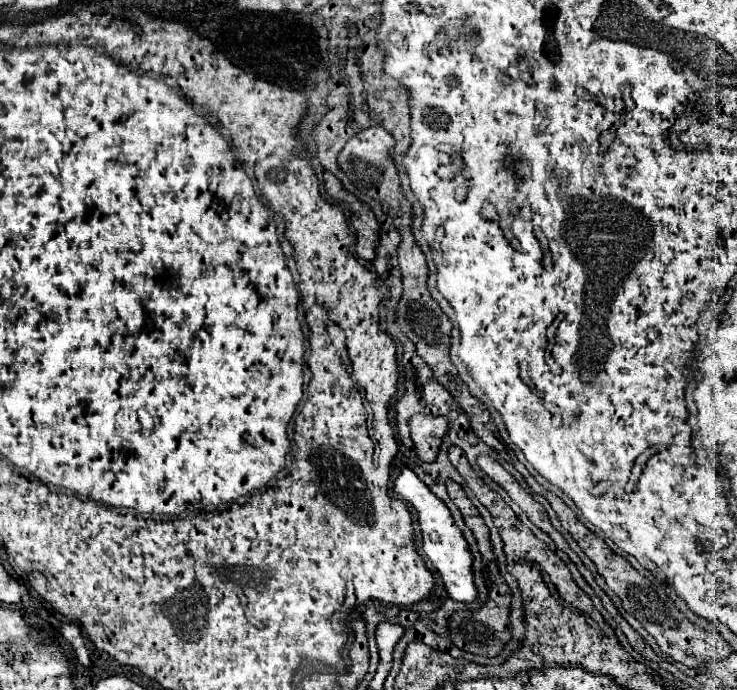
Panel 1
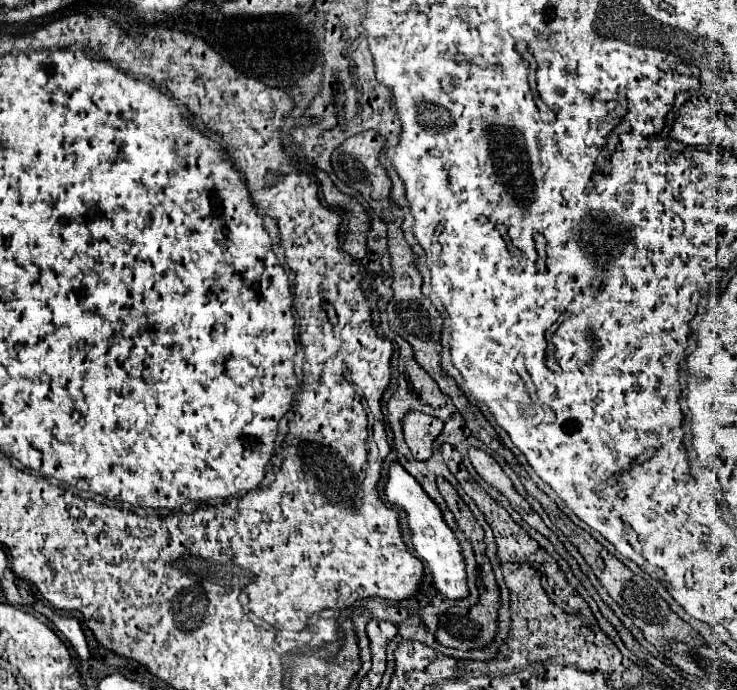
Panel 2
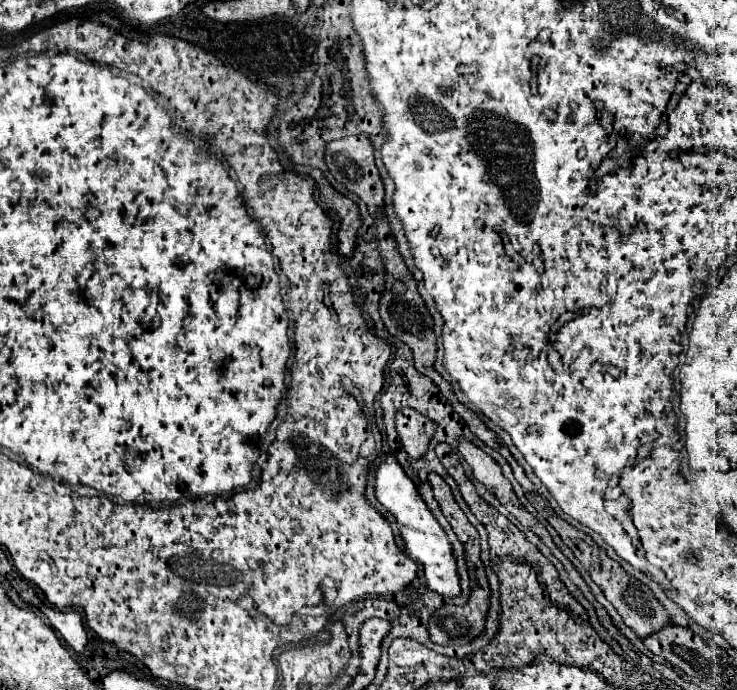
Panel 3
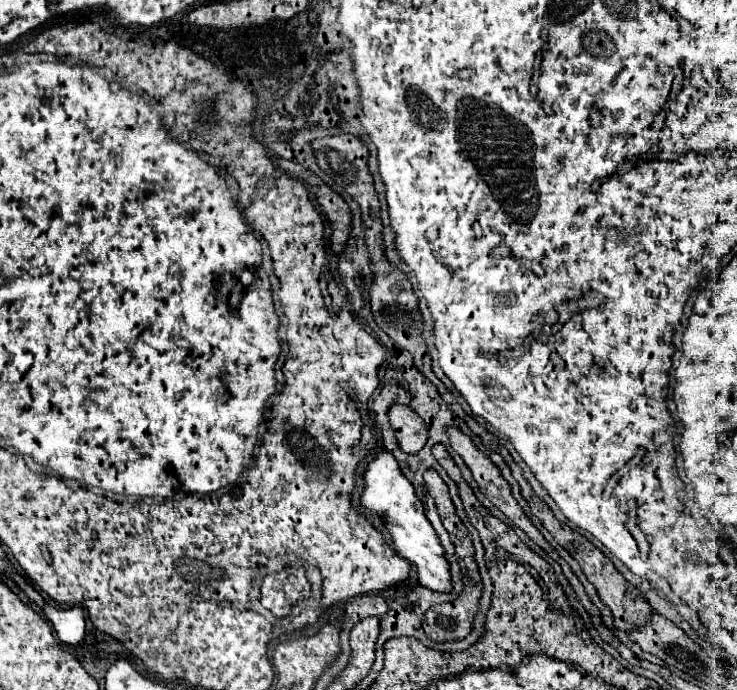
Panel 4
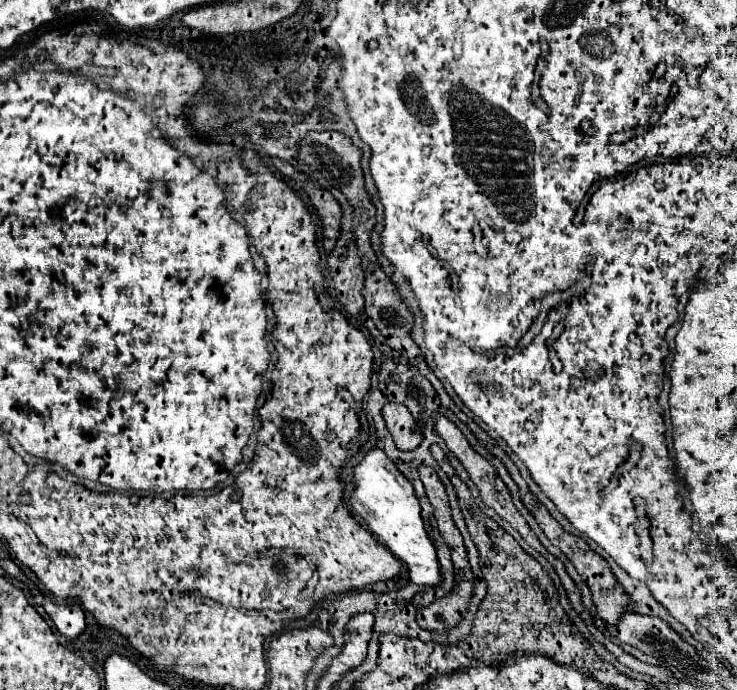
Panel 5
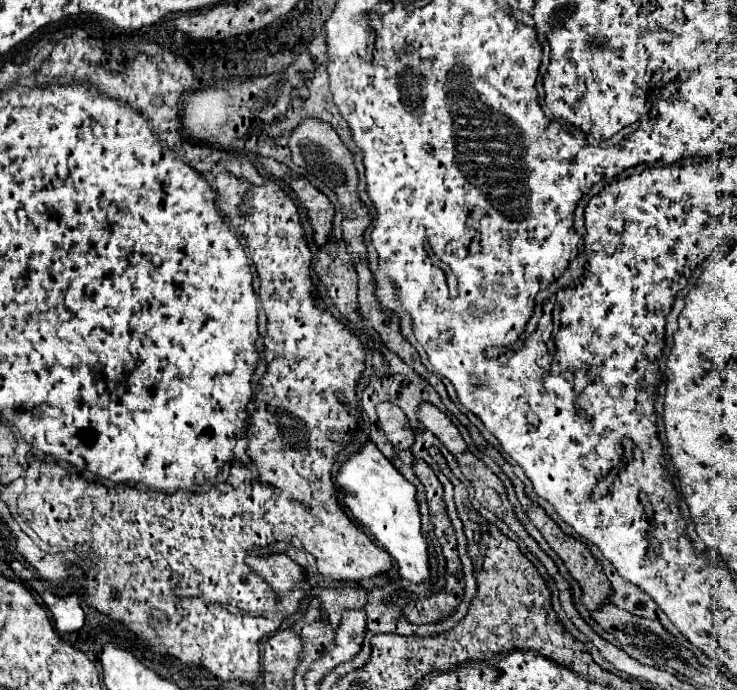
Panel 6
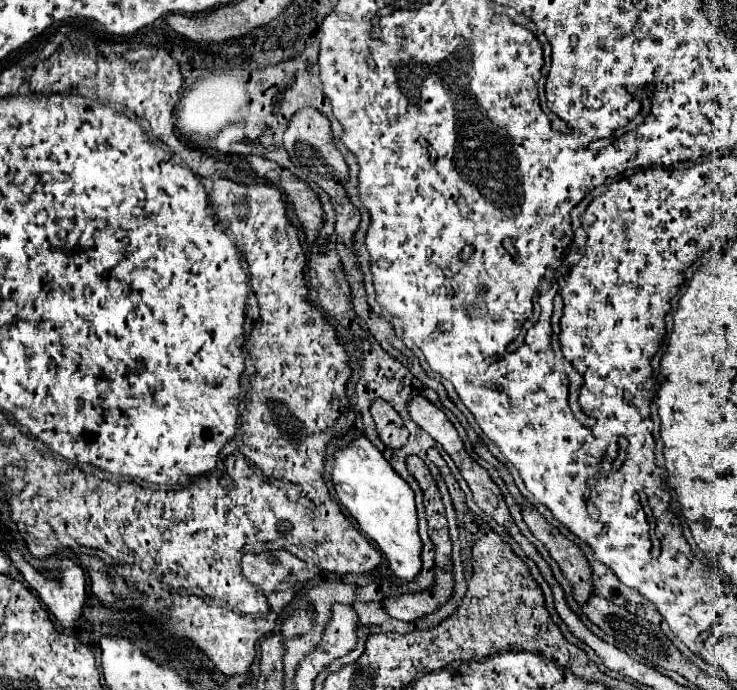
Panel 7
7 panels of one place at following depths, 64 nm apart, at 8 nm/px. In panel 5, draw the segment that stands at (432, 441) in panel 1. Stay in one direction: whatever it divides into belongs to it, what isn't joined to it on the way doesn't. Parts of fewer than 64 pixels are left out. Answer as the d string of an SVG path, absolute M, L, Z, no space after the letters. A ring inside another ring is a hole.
M388 402L382 408L382 418L384 418L386 428L392 434L398 450L414 450L420 444L422 434L418 432L416 420L408 412L408 408L404 408L402 404L396 404L396 402Z

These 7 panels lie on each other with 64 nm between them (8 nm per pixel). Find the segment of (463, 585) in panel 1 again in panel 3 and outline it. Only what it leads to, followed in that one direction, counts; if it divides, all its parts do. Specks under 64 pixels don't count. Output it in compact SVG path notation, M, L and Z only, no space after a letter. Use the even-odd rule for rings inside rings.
M388 454L384 458L384 462L380 462L374 468L372 474L374 474L374 480L376 480L374 496L376 496L378 504L384 508L384 512L396 522L406 554L424 568L426 586L430 590L442 594L442 596L450 596L450 598L458 596L460 594L460 584L458 584L458 572L456 572L456 560L452 556L452 548L446 540L444 530L434 520L426 502L416 492L414 482L404 474L402 466L398 464L398 460L392 454Z

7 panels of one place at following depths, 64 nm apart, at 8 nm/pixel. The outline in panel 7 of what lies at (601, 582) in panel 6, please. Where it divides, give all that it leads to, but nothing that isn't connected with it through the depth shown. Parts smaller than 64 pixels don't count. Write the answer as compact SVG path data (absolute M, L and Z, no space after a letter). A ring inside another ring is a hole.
M524 504L520 512L530 532L548 548L550 556L558 562L562 574L572 586L574 600L578 604L584 604L588 596L594 594L594 590L590 582L590 564L580 552L580 548L572 544L568 538L564 538L552 524L548 524L532 504Z

